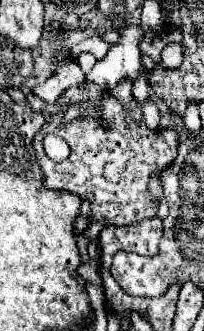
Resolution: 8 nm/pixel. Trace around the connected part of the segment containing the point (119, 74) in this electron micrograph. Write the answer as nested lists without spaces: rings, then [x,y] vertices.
[[[129,26],[121,30],[121,42],[107,52],[107,58],[97,60],[87,80],[99,84],[103,90],[115,88],[119,82],[129,78],[131,82],[143,74],[143,62],[139,52],[139,40],[143,30],[139,26]]]

